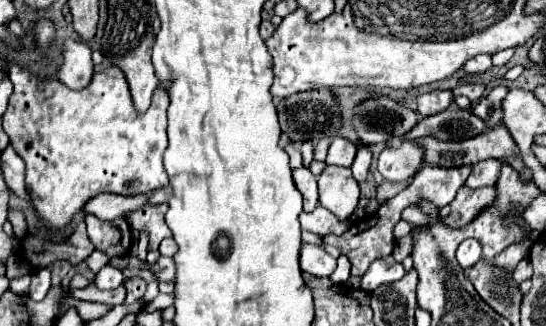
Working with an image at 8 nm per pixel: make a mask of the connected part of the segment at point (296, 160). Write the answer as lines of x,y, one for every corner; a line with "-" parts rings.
290,141
284,149
286,149
286,153
290,155
290,165
292,165
292,169
298,169
298,167
302,165
302,153
300,153
300,149
296,147
296,143

